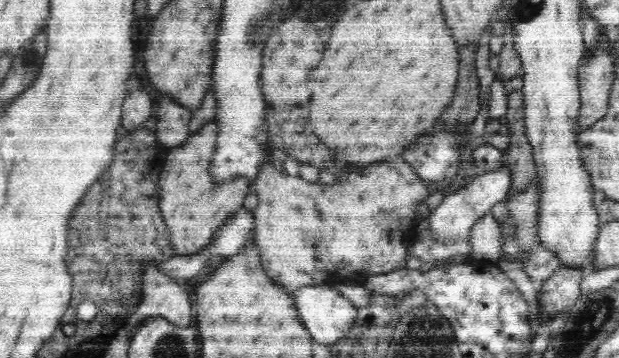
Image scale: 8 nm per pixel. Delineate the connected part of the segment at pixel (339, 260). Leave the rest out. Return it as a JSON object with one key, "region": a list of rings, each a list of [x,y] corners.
{"region":[[[268,152],[264,154],[264,164],[259,166],[252,184],[252,192],[257,194],[258,204],[253,210],[255,227],[250,242],[259,250],[266,276],[275,284],[282,284],[288,292],[308,285],[333,285],[352,278],[352,274],[354,278],[370,277],[407,268],[407,242],[402,242],[402,238],[408,228],[415,224],[416,208],[431,193],[428,185],[417,177],[412,165],[409,162],[406,164],[400,156],[388,162],[374,162],[374,166],[366,166],[360,172],[346,172],[339,176],[338,182],[333,185],[308,183],[297,174],[287,174],[281,166],[275,164],[273,158],[268,158]]]}

